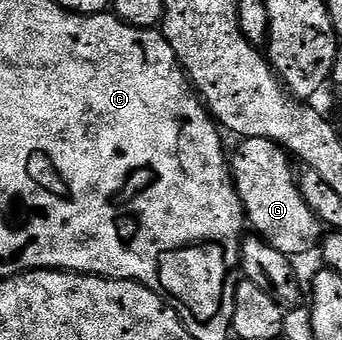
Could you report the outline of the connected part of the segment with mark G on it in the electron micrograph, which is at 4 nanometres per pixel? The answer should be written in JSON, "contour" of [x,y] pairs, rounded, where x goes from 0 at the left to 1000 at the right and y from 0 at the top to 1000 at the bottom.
{"contour":[[[716,403],[673,462],[678,535],[713,600],[713,632],[772,709],[842,756],[874,762],[886,744],[933,724],[942,709],[936,647],[895,609],[883,562],[865,535],[857,476],[845,453],[789,409]]]}

